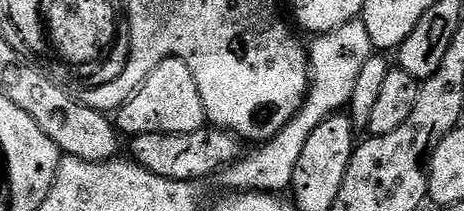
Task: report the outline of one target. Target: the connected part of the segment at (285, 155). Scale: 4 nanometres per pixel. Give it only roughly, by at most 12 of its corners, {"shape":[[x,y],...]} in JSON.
{"shape":[[360,19],[308,45],[310,91],[271,141],[221,174],[282,193],[308,135],[349,106],[376,49]]}

